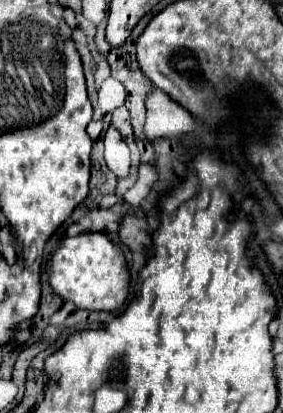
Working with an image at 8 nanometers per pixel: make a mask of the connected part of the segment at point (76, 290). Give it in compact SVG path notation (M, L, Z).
M81 233L63 239L61 247L51 259L49 283L59 297L73 301L79 309L115 311L127 299L129 271L123 251L105 233Z

